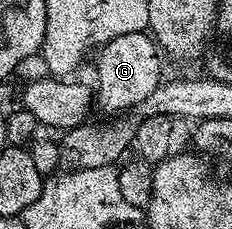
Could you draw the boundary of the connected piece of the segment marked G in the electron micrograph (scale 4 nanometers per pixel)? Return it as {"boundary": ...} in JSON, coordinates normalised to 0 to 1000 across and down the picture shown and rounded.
{"boundary":[[[634,135],[582,140],[578,148],[526,148],[526,166],[491,166],[470,192],[444,197],[427,214],[431,249],[414,262],[414,349],[431,362],[422,384],[422,454],[453,472],[466,498],[513,498],[530,480],[608,445],[612,428],[634,428],[664,389],[698,362],[690,332],[690,262],[698,227],[677,205],[672,179]]]}

